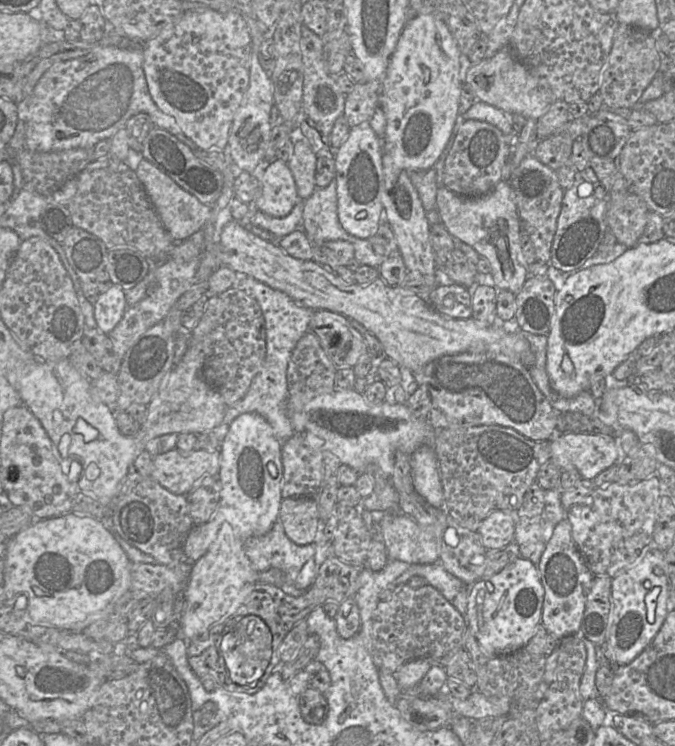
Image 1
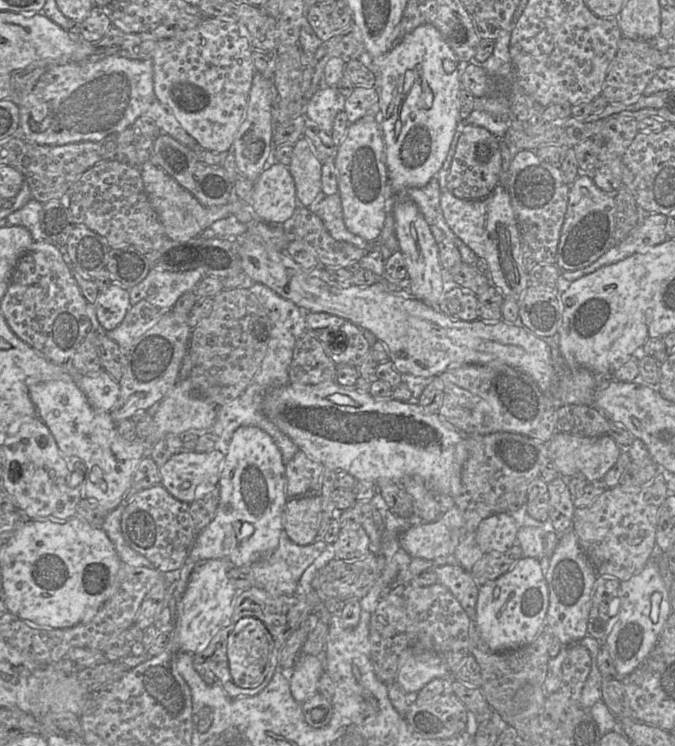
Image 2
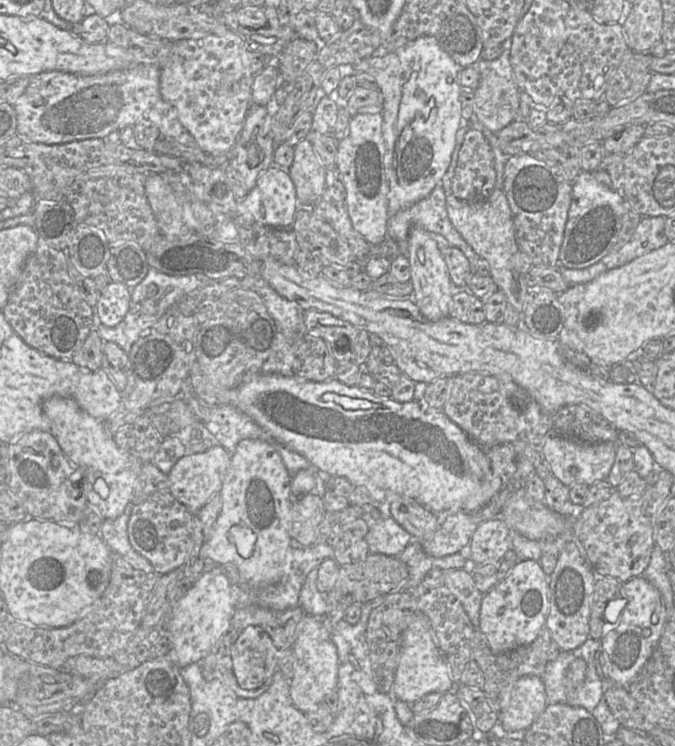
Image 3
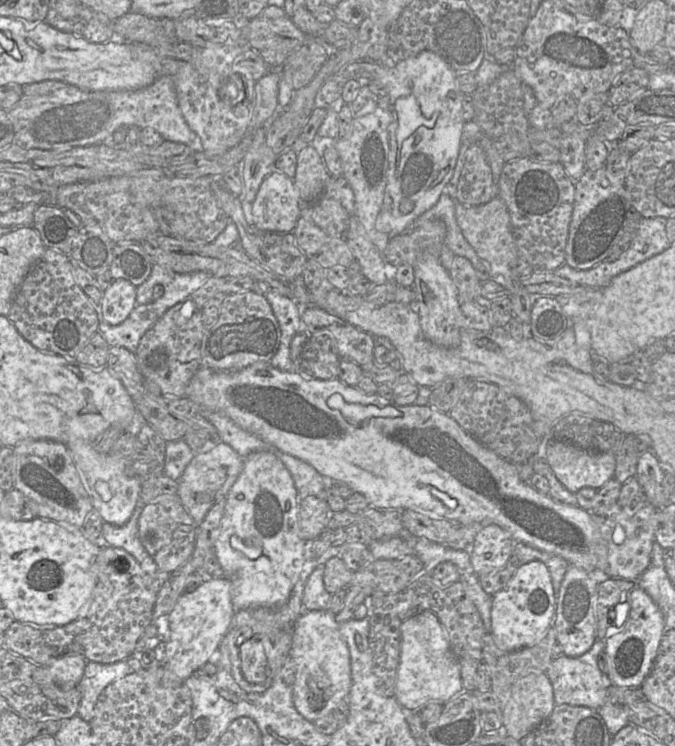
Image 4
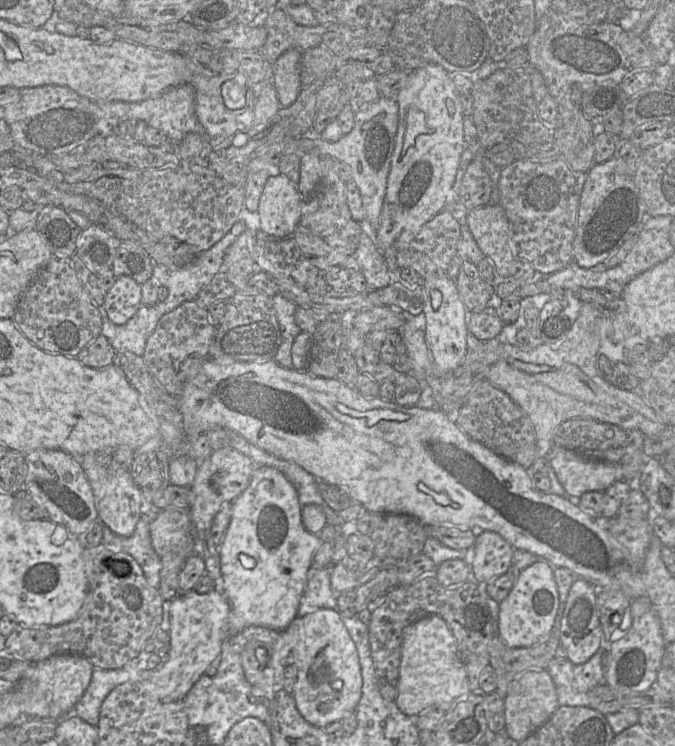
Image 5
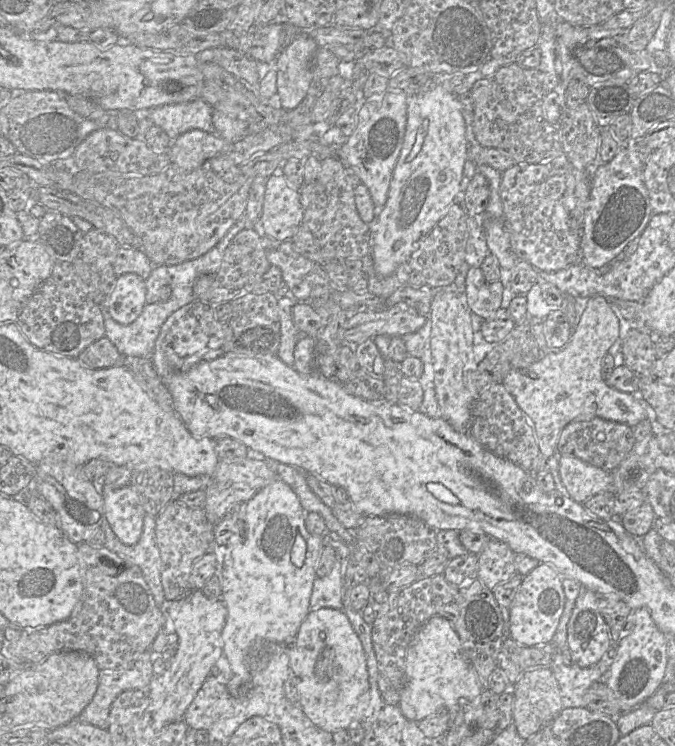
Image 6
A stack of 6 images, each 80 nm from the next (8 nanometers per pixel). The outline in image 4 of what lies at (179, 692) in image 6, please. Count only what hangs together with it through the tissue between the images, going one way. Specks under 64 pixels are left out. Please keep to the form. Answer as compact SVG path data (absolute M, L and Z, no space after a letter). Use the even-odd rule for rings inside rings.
M206 578L190 593L184 592L168 615L166 641L166 658L161 664L185 681L193 672L213 661L221 641L230 629L236 609L232 602L232 585L229 579Z

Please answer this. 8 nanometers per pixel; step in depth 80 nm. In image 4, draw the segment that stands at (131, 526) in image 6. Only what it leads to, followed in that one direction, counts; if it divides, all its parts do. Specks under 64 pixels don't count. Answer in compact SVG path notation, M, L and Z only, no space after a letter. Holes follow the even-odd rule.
M68 441L66 446L90 496L93 508L104 522L115 526L125 525L132 516L141 491L141 482L131 473L126 459L110 453L100 453L93 443Z

